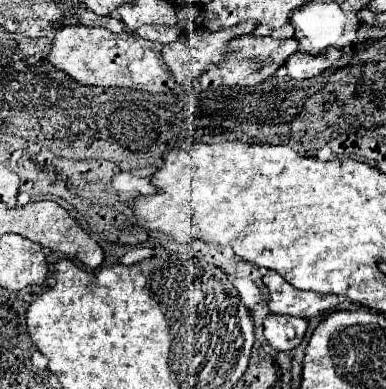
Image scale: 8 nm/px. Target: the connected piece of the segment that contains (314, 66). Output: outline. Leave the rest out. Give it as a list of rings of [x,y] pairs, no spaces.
[[[331,48],[331,50],[327,50],[319,56],[311,56],[311,54],[305,54],[305,52],[295,52],[285,62],[285,68],[287,68],[287,74],[291,78],[307,80],[307,78],[315,78],[315,76],[323,74],[339,58],[341,58],[341,50],[337,50],[337,48]]]

